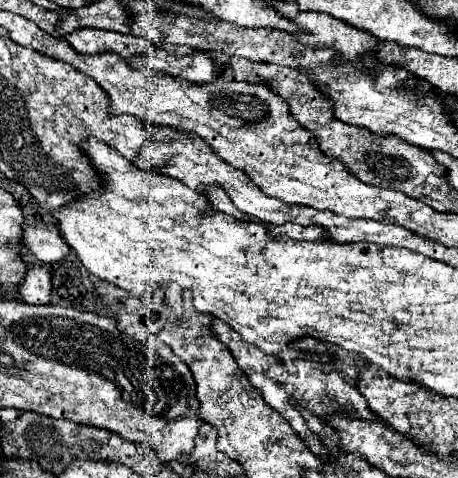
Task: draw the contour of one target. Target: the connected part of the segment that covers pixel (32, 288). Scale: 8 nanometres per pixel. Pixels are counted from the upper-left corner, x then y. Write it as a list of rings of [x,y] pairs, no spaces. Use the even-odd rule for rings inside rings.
[[[32,266],[20,286],[20,296],[26,304],[48,304],[52,292],[52,272],[46,266]]]

